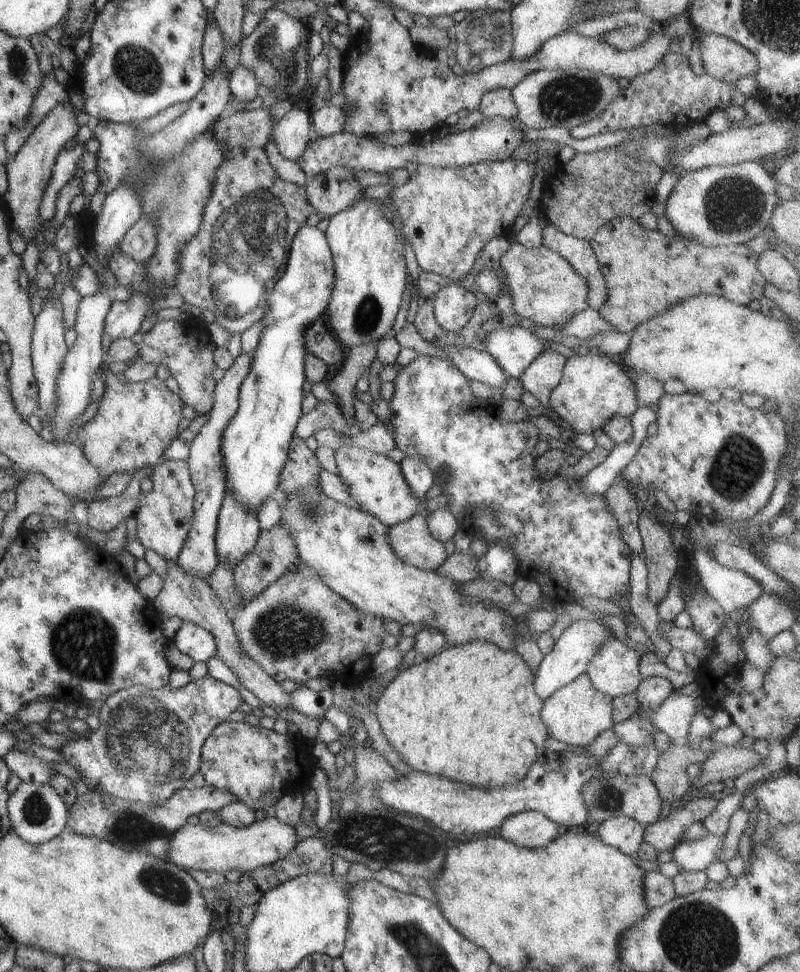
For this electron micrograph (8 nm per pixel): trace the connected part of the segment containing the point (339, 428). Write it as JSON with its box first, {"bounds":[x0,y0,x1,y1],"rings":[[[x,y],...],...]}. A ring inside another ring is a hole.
{"bounds":[294,401,352,440],"rings":[[[317,401],[315,406],[302,413],[294,428],[294,436],[305,440],[316,431],[331,428],[342,435],[352,434],[339,407],[331,401]]]}

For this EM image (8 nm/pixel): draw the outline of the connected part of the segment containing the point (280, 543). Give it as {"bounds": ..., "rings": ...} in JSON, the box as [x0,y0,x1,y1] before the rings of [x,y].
{"bounds":[232,524,301,607],"rings":[[[275,524],[267,530],[260,531],[251,552],[232,568],[232,584],[237,588],[236,591],[243,600],[239,607],[277,580],[283,572],[294,571],[300,564],[301,560],[297,556],[294,542],[284,527]]]}

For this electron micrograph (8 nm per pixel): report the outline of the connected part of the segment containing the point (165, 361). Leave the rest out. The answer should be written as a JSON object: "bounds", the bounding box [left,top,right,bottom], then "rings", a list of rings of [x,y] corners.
{"bounds":[130,317,217,415],"rings":[[[193,317],[182,321],[161,320],[144,334],[139,331],[133,333],[130,339],[138,350],[136,360],[155,366],[165,366],[169,370],[179,386],[178,395],[182,404],[193,408],[198,415],[205,415],[211,410],[216,385],[212,377],[215,363],[211,355],[217,346],[211,341],[204,324]]]}

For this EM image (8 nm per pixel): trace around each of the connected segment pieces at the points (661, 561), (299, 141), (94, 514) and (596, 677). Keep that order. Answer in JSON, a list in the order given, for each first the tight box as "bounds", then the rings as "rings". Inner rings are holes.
[{"bounds":[637,511,677,606],"rings":[[[647,511],[638,516],[637,526],[642,552],[646,554],[646,594],[649,602],[657,606],[664,599],[671,578],[675,576],[677,557],[671,541],[673,535],[665,532],[662,524],[651,518]]]},{"bounds":[272,109,310,161],"rings":[[[289,109],[273,126],[272,141],[279,154],[290,161],[296,161],[306,149],[310,126],[310,110]]]},{"bounds":[86,494,137,532],"rings":[[[121,494],[87,502],[86,525],[97,532],[110,531],[121,519],[133,516],[137,496],[123,498]]]},{"bounds":[586,637,640,697],"rings":[[[615,637],[601,641],[586,668],[591,684],[609,697],[633,692],[640,683],[638,654]]]}]

